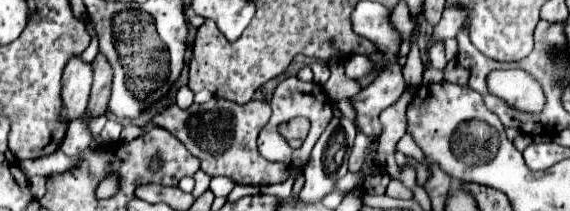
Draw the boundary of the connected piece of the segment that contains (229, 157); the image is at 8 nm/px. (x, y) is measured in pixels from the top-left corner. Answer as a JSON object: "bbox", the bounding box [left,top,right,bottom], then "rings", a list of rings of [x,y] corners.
{"bbox":[154,98,290,184],"rings":[[[212,98],[206,104],[200,104],[190,110],[182,110],[176,104],[166,106],[160,114],[154,116],[154,126],[160,126],[184,142],[188,152],[202,162],[202,170],[214,176],[226,176],[236,184],[280,184],[290,178],[290,168],[280,162],[268,162],[258,154],[256,138],[264,124],[270,120],[270,104],[266,100],[250,100],[240,106],[230,100]]]}

